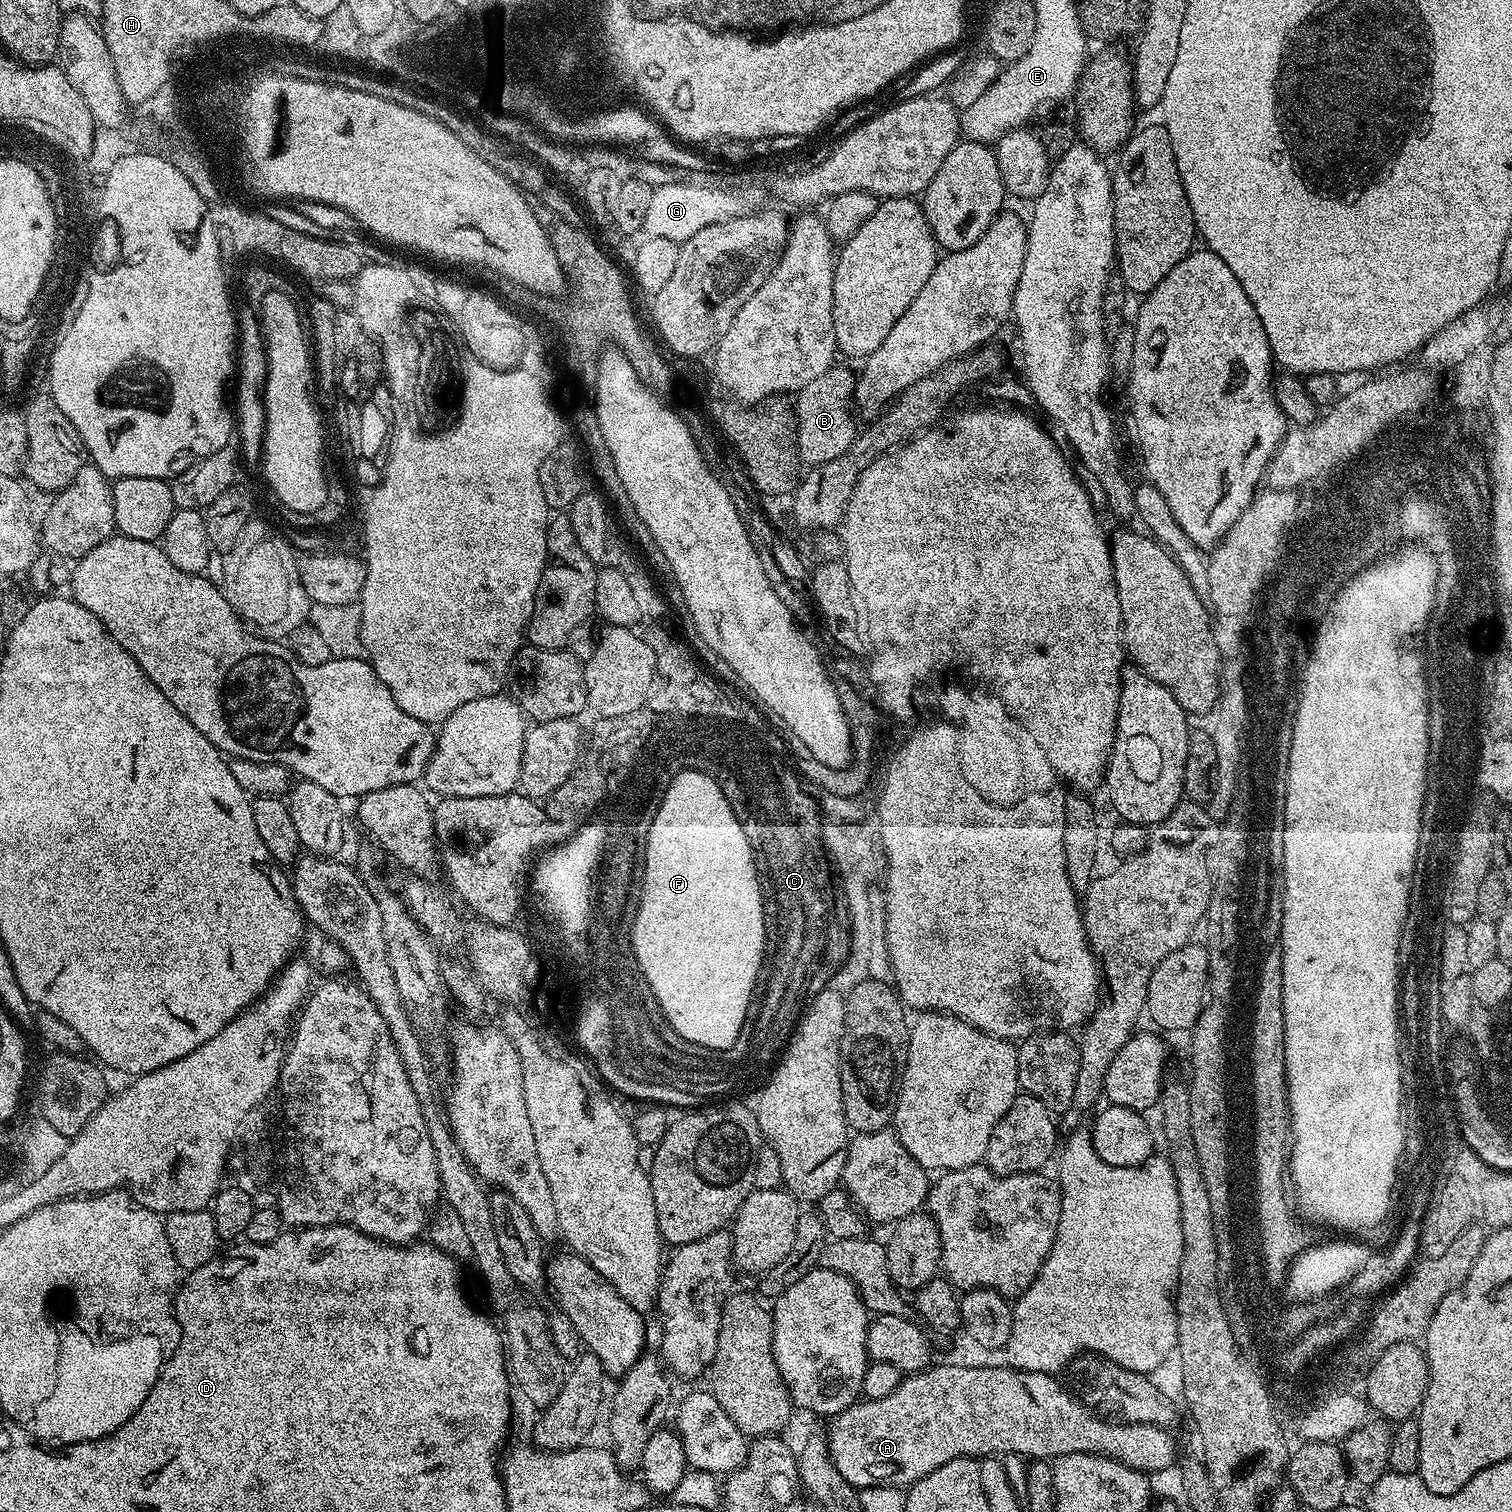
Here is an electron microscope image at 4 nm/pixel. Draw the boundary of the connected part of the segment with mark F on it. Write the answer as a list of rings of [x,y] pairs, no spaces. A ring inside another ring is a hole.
[[[704,772],[698,776],[674,778],[658,806],[658,814],[648,831],[648,845],[644,847],[642,879],[638,884],[638,903],[635,905],[636,917],[632,923],[632,949],[638,966],[653,991],[654,998],[661,1008],[670,1027],[682,1038],[697,1043],[698,1046],[714,1049],[737,1047],[740,1032],[745,1031],[746,1005],[749,1004],[754,990],[754,978],[761,972],[766,956],[760,952],[760,911],[764,908],[761,899],[760,878],[757,875],[756,862],[746,834],[739,824],[734,810],[728,805],[719,783]]]

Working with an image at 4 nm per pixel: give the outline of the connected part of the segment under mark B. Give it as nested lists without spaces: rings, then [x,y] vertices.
[[[833,366],[826,370],[824,374],[818,374],[818,378],[814,378],[814,382],[806,382],[806,386],[801,388],[799,392],[794,396],[794,411],[796,414],[796,433],[798,434],[798,446],[800,447],[800,458],[805,465],[819,466],[826,462],[832,461],[833,458],[838,458],[838,454],[846,454],[846,450],[850,450],[850,446],[856,440],[858,435],[858,424],[852,421],[852,412],[854,413],[854,397],[856,394],[856,376],[854,372],[851,372],[848,368],[839,368],[839,366]]]

